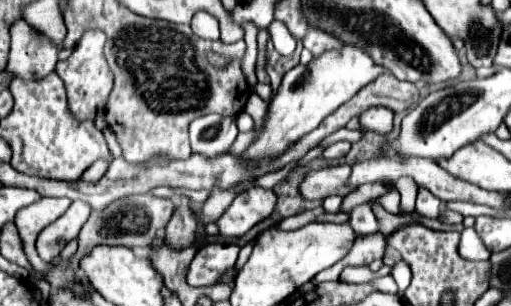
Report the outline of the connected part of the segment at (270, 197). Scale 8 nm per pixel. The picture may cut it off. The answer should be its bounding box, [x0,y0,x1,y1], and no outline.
[217,187,277,237]

